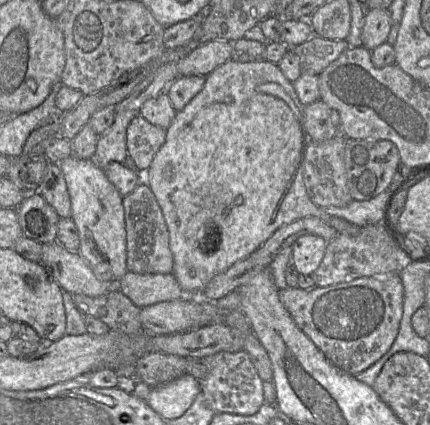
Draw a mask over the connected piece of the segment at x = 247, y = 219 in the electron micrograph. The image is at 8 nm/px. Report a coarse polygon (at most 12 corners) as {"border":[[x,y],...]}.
{"border":[[228,60],[142,181],[185,295],[276,230],[328,214],[303,180],[304,105]]}

